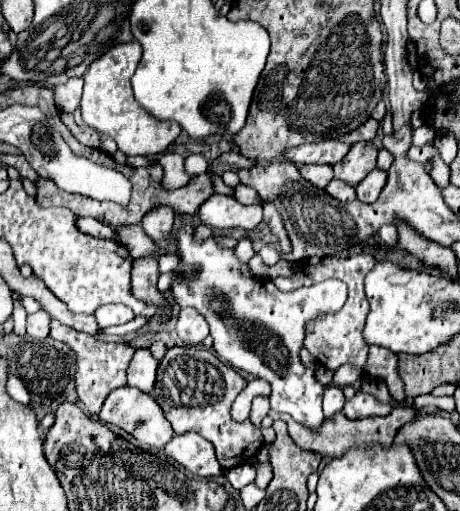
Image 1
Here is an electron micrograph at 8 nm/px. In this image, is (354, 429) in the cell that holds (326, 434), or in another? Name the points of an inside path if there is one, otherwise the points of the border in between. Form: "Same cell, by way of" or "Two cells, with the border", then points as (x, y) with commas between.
Same cell, by way of (340, 429)

